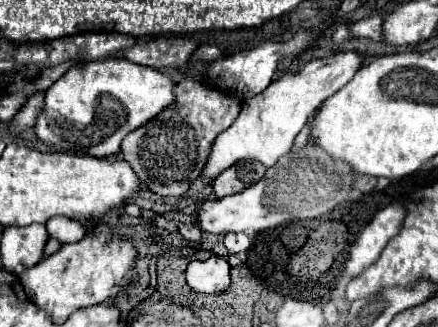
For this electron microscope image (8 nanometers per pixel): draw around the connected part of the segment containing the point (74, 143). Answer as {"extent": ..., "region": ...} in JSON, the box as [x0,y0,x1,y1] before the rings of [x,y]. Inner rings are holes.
{"extent":[36,59,174,157],"region":[[[128,59],[94,61],[86,67],[70,67],[48,91],[46,105],[36,121],[36,135],[62,151],[110,157],[120,153],[122,139],[162,109],[174,105],[172,77]]]}

